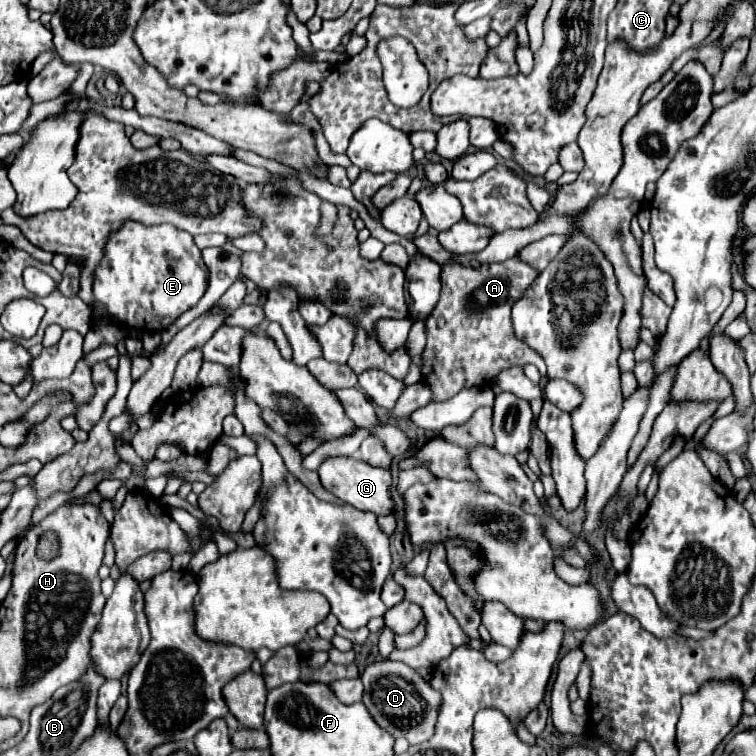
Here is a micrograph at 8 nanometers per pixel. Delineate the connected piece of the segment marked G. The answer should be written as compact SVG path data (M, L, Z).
M328 458L318 468L318 476L322 486L344 500L346 504L354 506L362 512L372 512L376 516L394 514L394 500L392 500L392 474L384 468L374 468L366 462L356 462L352 458Z

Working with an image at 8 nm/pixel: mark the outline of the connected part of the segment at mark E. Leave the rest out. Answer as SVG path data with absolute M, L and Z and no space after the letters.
M126 222L120 232L110 236L104 258L94 274L94 298L100 310L108 312L129 329L162 332L180 314L198 304L208 288L208 270L192 236L174 226L142 226L140 222Z

